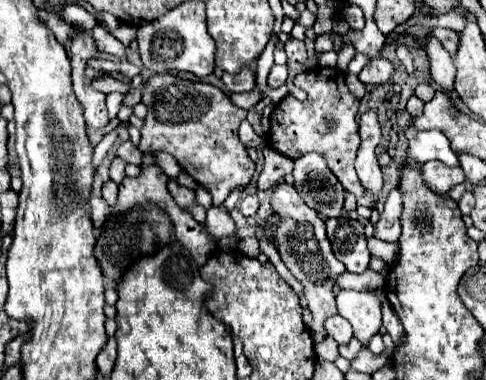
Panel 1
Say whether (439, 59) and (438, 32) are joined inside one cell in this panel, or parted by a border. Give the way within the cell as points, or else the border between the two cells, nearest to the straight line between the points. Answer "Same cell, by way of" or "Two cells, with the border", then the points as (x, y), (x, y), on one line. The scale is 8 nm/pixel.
Two cells, with the border (428, 34), (431, 36), (431, 38), (436, 38), (441, 43), (441, 46), (453, 58)

